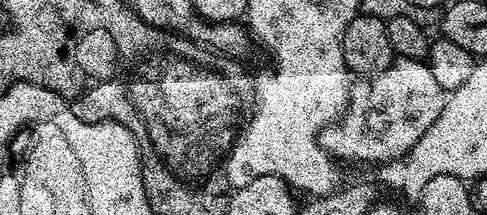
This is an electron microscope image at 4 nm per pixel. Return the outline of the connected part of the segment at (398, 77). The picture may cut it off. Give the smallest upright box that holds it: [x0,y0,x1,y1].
[320,59,446,164]

